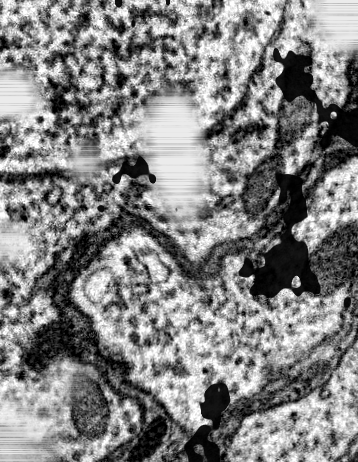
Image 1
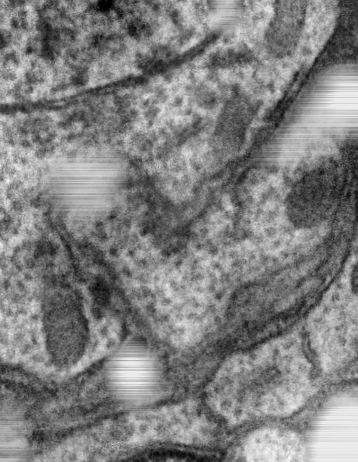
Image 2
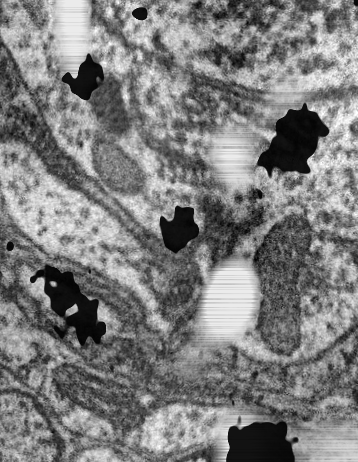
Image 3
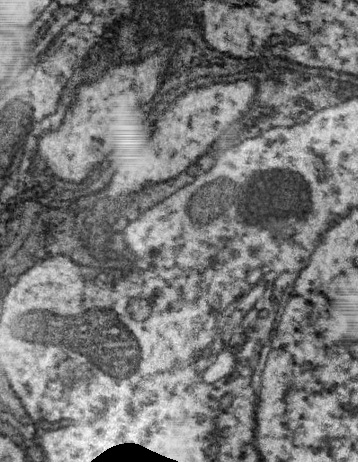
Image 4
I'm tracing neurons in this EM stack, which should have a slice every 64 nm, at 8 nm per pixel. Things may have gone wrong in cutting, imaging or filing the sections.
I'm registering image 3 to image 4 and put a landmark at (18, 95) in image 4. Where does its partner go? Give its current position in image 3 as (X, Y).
(53, 382)

